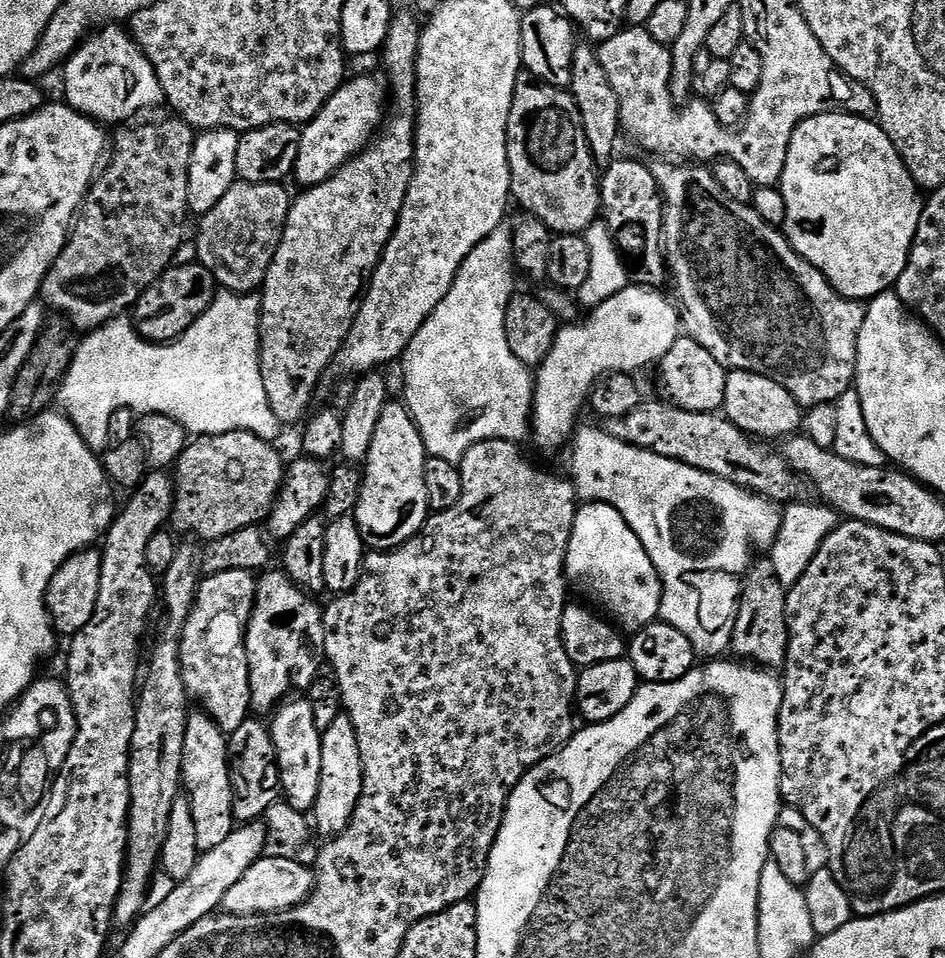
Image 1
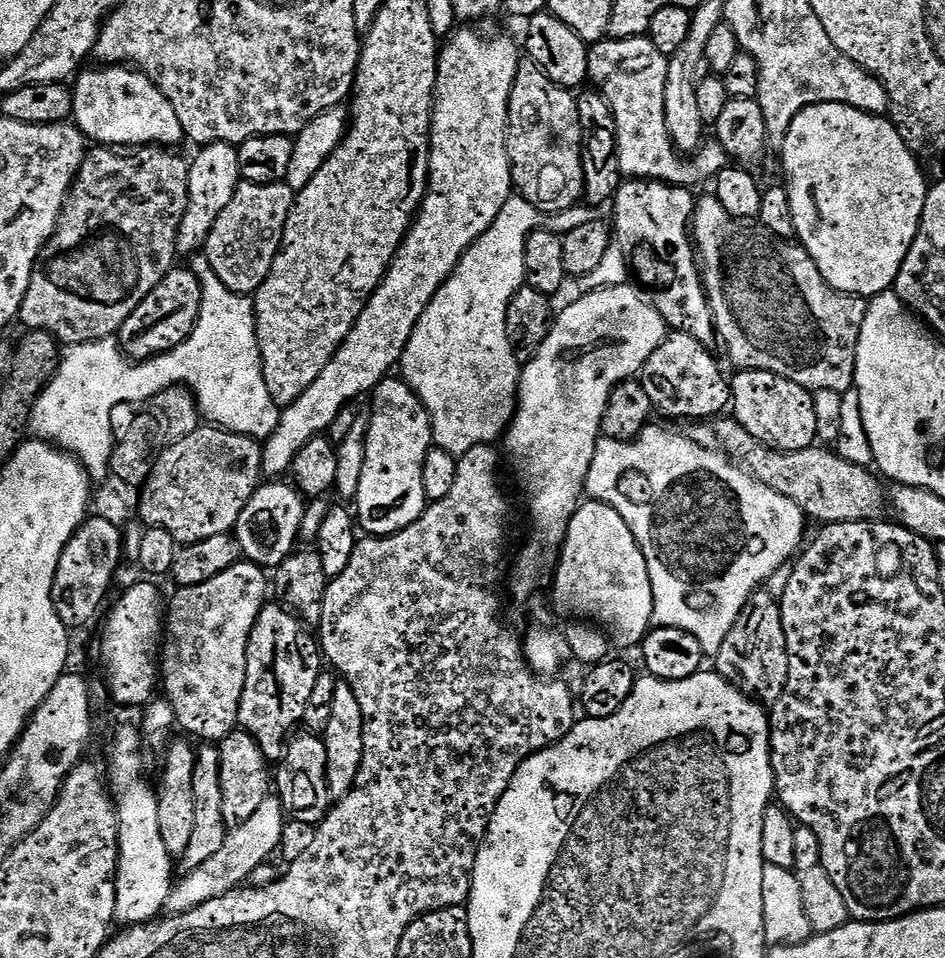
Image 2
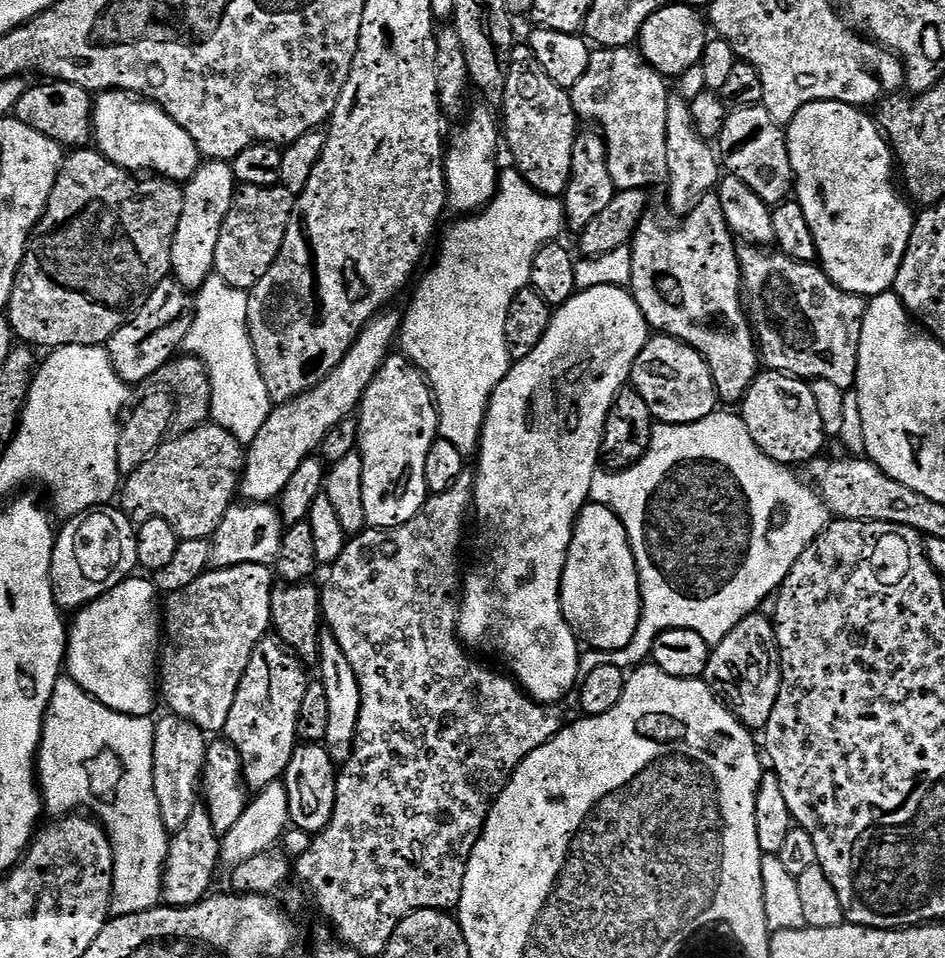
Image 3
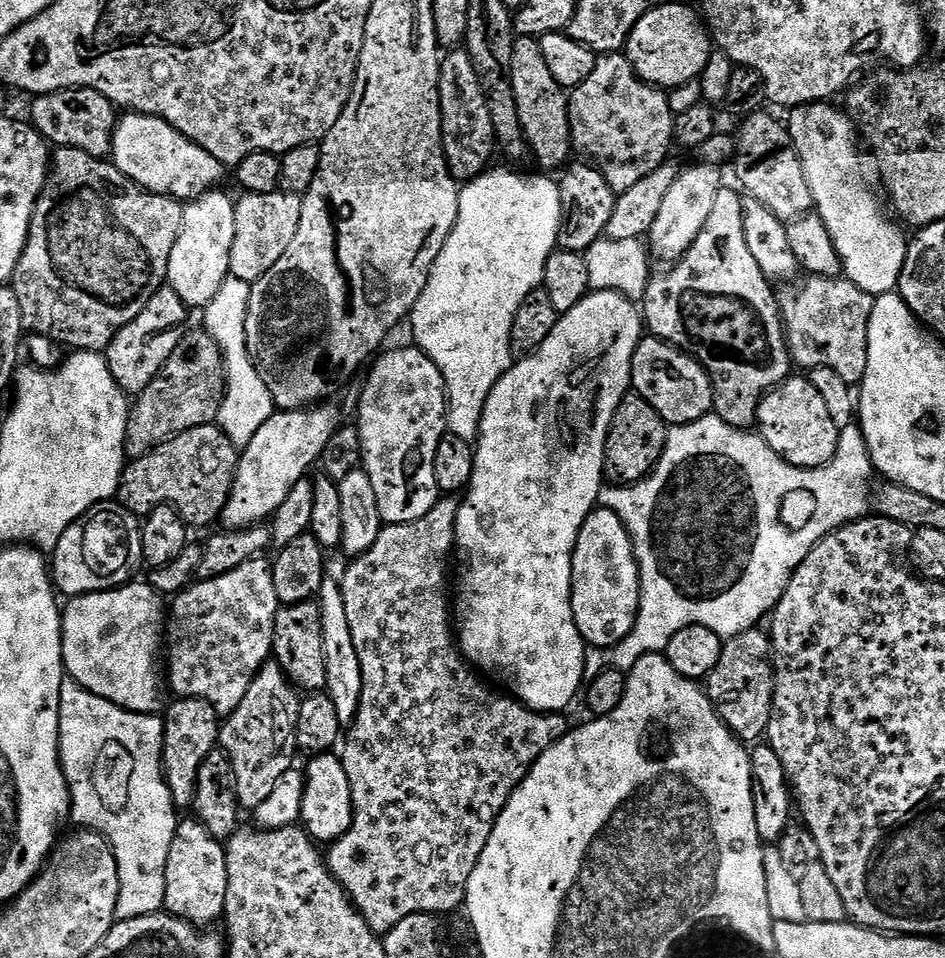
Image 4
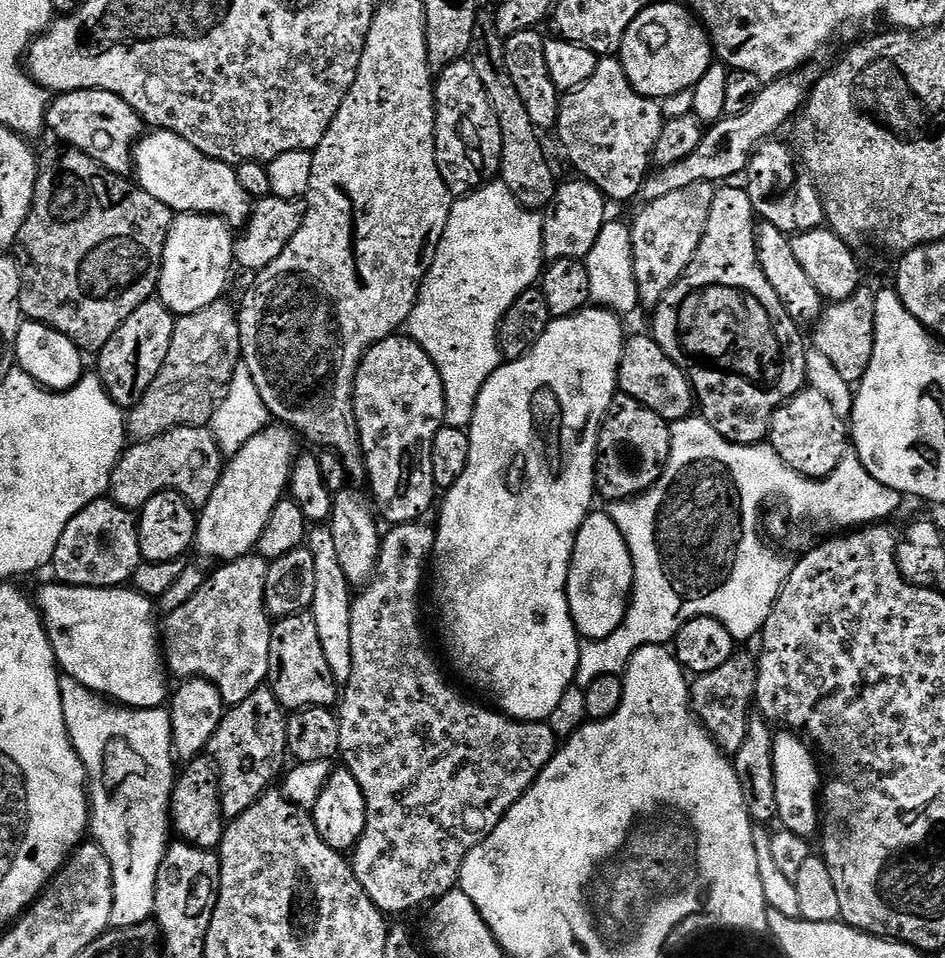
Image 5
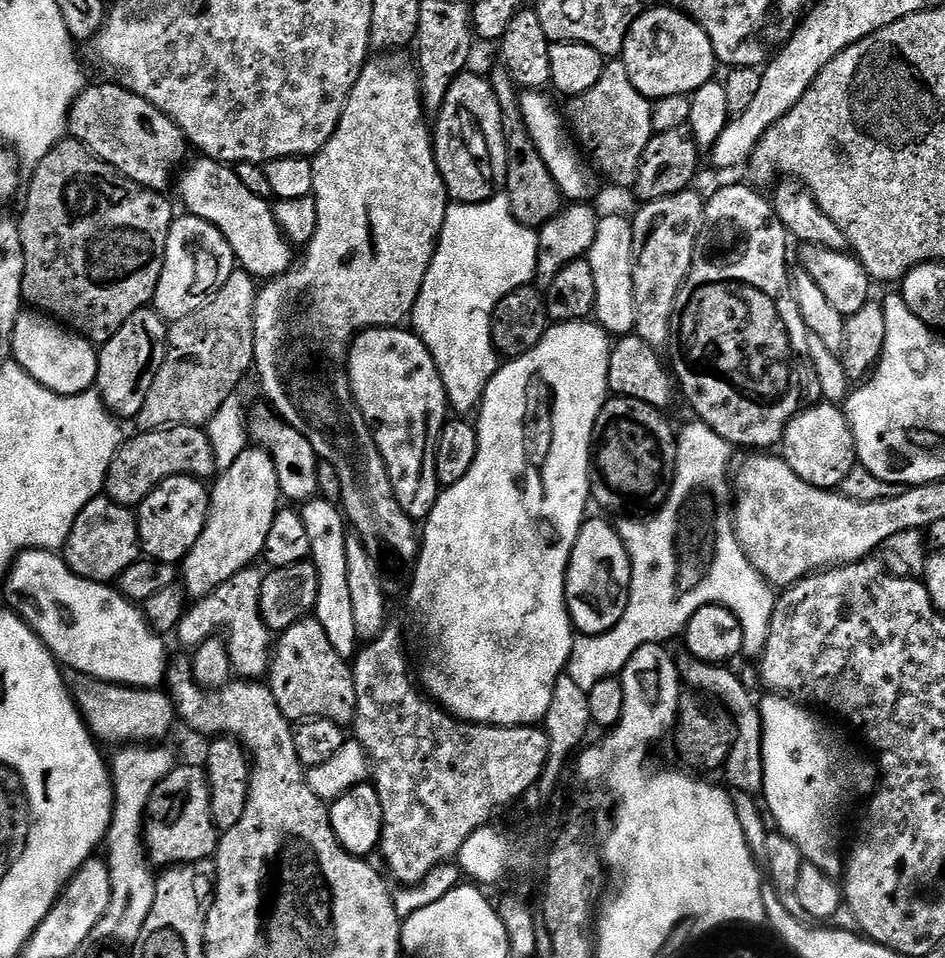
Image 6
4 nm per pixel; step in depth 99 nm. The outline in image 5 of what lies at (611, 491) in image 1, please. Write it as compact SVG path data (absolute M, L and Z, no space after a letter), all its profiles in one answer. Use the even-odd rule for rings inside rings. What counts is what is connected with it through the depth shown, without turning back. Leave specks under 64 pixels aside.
M693 414L687 420L675 421L671 430L672 449L660 481L641 496L607 505L608 516L624 535L632 555L632 598L628 613L614 634L604 640L589 640L583 645L575 678L575 683L580 684L581 689L588 688L594 678L620 676L633 654L646 646L671 645L678 630L699 616L712 616L722 622L722 626L726 626L726 630L730 630L738 642L744 642L751 636L759 637L763 633L766 618L770 618L776 599L780 597L784 583L792 572L790 560L782 553L775 552L771 543L764 544L760 511L767 500L781 496L785 504L783 507L793 521L825 520L828 524L837 524L840 530L856 530L861 526L888 522L900 508L902 493L890 486L882 486L882 482L878 482L878 478L866 470L855 454L844 456L842 462L838 462L838 470L834 470L834 474L826 479L811 480L790 470L786 462L778 458L771 444L730 442L699 415Z

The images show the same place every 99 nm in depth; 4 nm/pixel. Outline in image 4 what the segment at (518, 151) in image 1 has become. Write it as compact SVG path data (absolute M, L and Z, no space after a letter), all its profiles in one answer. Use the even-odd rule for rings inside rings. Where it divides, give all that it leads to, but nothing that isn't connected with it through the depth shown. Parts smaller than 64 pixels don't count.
M517 36L514 42L514 55L510 58L510 78L514 90L514 102L518 102L518 122L524 131L524 141L528 144L528 152L538 163L541 169L563 169L573 155L572 131L570 130L570 114L568 113L569 93L558 82L554 82L554 74L550 74L550 65L542 55L542 46L535 36Z

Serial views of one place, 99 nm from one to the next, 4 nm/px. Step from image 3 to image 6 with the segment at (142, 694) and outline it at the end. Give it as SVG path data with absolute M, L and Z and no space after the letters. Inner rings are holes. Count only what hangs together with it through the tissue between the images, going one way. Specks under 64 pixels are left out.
M31 548L21 552L13 560L2 588L4 600L8 603L5 605L35 630L38 639L52 651L65 669L73 668L73 673L81 676L132 688L159 689L165 683L165 637L153 632L143 611L121 592L117 592L115 587L98 580L87 580L71 572L63 555L46 548Z

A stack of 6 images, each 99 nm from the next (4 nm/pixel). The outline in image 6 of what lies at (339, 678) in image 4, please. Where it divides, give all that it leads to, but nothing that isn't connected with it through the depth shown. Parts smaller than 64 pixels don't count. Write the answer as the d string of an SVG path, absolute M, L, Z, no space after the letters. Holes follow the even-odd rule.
M323 498L309 500L299 509L299 513L302 522L306 522L306 535L310 537L310 562L318 570L318 602L314 615L318 622L322 622L322 630L326 630L330 646L338 650L343 660L351 661L358 651L358 639L346 568L346 542L350 530L343 511L333 501L332 504Z

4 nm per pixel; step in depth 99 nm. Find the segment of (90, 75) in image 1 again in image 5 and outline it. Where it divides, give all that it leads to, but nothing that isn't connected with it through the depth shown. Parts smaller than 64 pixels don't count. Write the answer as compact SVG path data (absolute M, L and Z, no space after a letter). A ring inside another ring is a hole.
M152 130L141 139L134 153L134 176L140 187L146 190L146 194L158 198L158 202L172 209L173 213L202 212L206 216L218 216L233 230L243 229L251 218L254 200L246 194L246 190L242 190L242 182L238 182L235 167L202 154L194 146L190 146L186 138L173 132Z

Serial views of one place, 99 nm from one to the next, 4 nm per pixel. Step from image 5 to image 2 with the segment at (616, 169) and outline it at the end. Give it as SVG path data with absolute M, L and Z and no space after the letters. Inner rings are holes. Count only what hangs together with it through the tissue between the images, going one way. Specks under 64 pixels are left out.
M605 38L591 45L588 49L588 80L591 87L604 97L605 102L609 104L613 112L614 126L616 127L616 156L618 166L620 167L621 177L631 178L633 180L661 180L664 184L674 184L678 188L695 189L695 184L700 184L703 180L711 181L726 166L726 153L724 147L719 142L708 142L701 147L700 151L695 153L694 158L685 158L677 152L669 138L669 132L666 130L665 122L665 70L668 68L668 56L661 53L655 44L649 38L637 38L634 40L614 40Z

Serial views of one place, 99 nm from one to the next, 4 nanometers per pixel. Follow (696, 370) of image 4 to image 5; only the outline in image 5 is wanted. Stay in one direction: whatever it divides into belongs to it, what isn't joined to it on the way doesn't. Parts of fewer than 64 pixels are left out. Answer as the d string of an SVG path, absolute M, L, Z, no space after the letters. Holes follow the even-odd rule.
M644 334L644 336L629 335L625 339L618 388L623 395L642 402L642 406L654 410L654 414L658 414L669 422L687 420L697 407L696 394L692 391L692 382L688 379L688 375L648 334Z

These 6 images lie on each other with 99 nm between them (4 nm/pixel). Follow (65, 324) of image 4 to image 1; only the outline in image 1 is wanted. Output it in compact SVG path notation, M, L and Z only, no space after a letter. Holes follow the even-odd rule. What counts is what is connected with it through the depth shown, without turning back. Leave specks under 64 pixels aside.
M171 119L156 120L153 124L133 123L115 129L116 153L112 161L110 156L102 171L93 179L92 187L84 195L84 203L76 213L62 254L58 254L54 266L50 266L46 274L43 303L67 320L77 333L94 332L102 325L123 317L127 313L124 311L127 308L129 311L136 299L177 259L176 251L184 240L184 219L190 216L190 154L196 145L198 132L182 119Z

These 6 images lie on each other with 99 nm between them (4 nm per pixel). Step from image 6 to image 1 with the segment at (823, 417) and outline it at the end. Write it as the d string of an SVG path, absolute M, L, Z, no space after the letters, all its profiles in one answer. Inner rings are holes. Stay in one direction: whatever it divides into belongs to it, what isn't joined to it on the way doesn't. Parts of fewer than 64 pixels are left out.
M729 371L722 412L731 424L738 426L749 436L763 438L765 441L776 439L779 441L781 438L795 436L802 428L802 409L798 401L790 394L790 390L778 386L778 382L762 374L753 372Z

